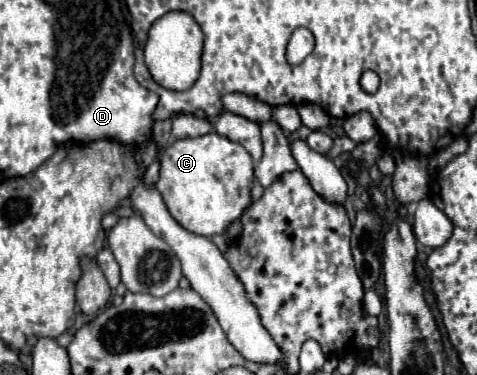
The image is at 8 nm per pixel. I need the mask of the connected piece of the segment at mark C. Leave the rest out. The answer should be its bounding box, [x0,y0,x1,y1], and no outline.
[156,132,254,236]

